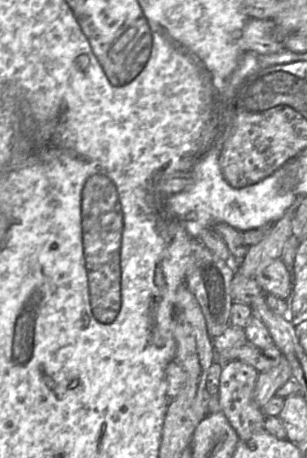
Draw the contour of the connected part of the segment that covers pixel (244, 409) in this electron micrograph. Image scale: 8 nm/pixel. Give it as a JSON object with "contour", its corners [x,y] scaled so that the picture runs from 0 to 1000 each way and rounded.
{"contour":[[[746,788],[726,793],[717,823],[710,880],[717,897],[730,902],[765,937],[782,961],[805,963],[831,948],[863,939],[863,906],[857,891],[837,884],[827,873],[827,849],[844,821],[844,812],[785,788]]]}

